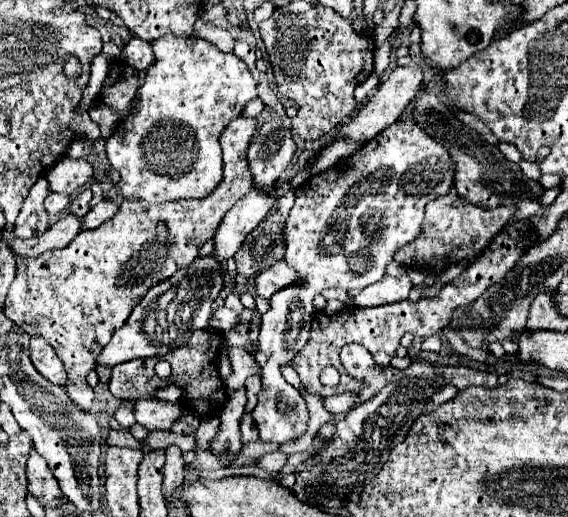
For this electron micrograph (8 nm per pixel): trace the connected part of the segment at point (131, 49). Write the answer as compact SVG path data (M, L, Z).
M132 38L122 50L122 60L126 64L130 64L132 68L136 68L138 72L148 70L148 66L154 62L152 44L146 40L140 40L140 38Z

